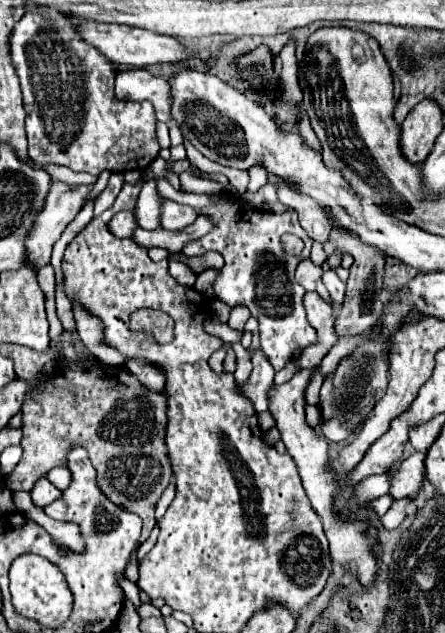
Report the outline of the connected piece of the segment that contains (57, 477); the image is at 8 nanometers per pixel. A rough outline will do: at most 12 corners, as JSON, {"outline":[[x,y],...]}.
{"outline":[[55,467],[47,473],[59,491],[65,491],[71,483],[67,467]]}

